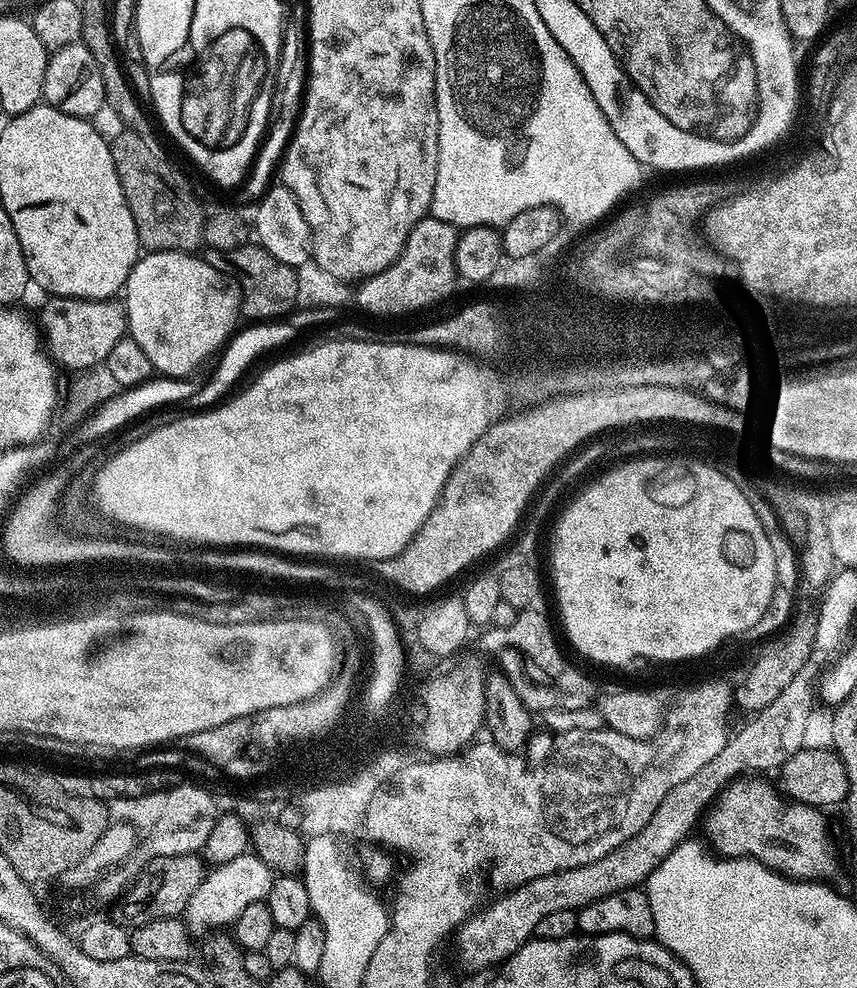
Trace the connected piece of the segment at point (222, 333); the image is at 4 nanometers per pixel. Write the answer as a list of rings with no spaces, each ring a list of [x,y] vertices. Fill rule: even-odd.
[[[190,252],[141,255],[124,283],[122,303],[128,314],[127,335],[142,346],[153,369],[164,378],[191,377],[192,368],[227,345],[242,316],[239,283]]]

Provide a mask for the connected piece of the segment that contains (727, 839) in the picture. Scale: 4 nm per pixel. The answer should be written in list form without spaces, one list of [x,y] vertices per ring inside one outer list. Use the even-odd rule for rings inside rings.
[[[766,778],[733,780],[707,809],[702,827],[711,851],[720,858],[757,860],[789,880],[827,881],[827,876],[836,872],[836,848],[828,833],[827,815],[819,808],[798,803],[782,794],[775,783],[762,779]]]

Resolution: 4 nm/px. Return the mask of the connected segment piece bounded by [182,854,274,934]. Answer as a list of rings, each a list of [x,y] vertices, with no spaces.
[[[245,854],[225,864],[215,865],[205,875],[202,886],[194,890],[194,894],[188,900],[188,905],[183,910],[182,916],[187,923],[189,933],[208,934],[213,930],[223,929],[220,928],[223,924],[225,926],[235,924],[238,914],[242,914],[242,910],[246,910],[250,902],[268,899],[273,879],[272,869],[254,854]]]

